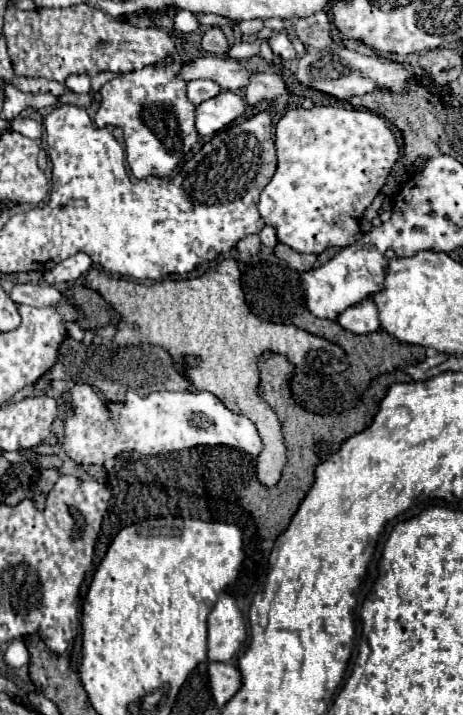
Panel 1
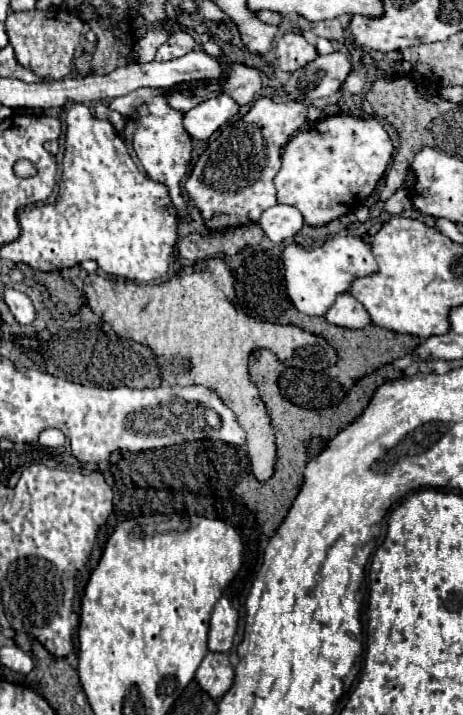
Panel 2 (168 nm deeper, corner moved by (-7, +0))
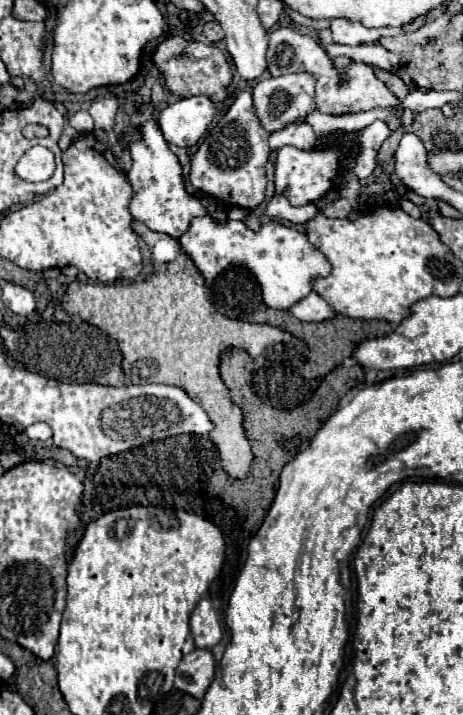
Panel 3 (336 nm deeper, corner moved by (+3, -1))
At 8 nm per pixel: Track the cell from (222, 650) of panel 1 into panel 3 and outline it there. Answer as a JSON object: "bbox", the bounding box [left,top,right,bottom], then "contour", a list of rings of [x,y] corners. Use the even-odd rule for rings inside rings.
{"bbox":[190,599,222,649],"contour":[[[202,599],[190,615],[190,629],[198,649],[212,649],[222,639],[222,627],[216,609]]]}

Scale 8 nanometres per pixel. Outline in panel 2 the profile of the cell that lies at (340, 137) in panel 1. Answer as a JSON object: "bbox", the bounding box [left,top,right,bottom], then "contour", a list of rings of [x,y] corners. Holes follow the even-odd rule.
{"bbox":[274,116,394,226],"contour":[[[328,116],[318,124],[314,124],[310,130],[304,130],[292,136],[290,142],[286,144],[282,154],[282,168],[274,178],[274,184],[278,190],[278,204],[288,204],[298,208],[306,224],[310,226],[328,224],[330,220],[356,210],[370,196],[370,192],[376,188],[378,180],[382,178],[392,158],[392,152],[394,152],[394,146],[390,142],[390,136],[378,120],[374,118],[362,120],[352,116]]]}

